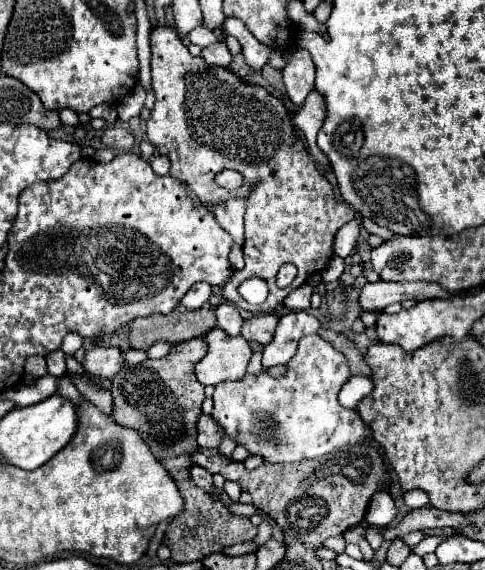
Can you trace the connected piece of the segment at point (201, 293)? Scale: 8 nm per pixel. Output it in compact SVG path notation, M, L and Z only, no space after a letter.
M195 283L181 299L181 305L187 309L199 309L209 299L209 295L211 295L211 287L207 283Z

